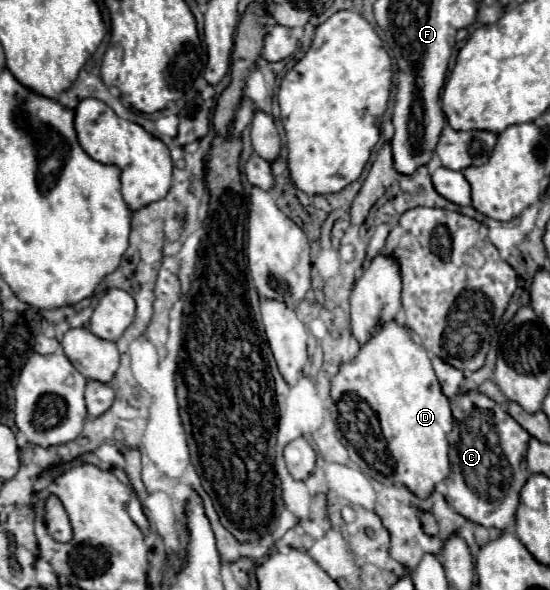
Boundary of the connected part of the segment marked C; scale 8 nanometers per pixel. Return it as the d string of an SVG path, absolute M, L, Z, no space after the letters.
M459 394L455 428L449 434L451 474L447 476L447 502L465 518L505 530L513 526L521 484L529 478L525 454L531 436L491 398L483 394Z

